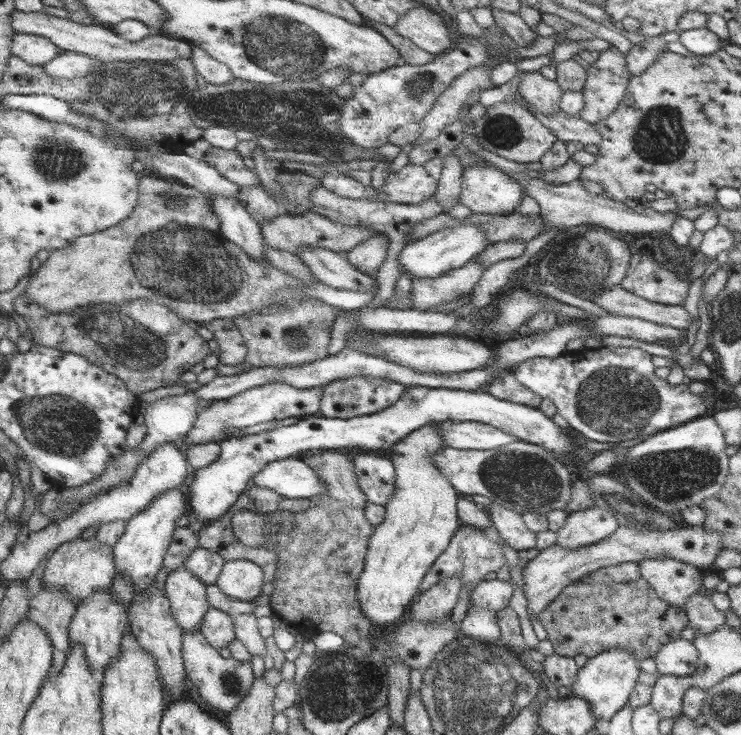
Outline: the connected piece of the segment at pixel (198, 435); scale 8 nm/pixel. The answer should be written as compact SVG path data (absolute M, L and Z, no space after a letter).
M274 381L239 392L228 400L213 401L212 405L201 408L193 428L188 430L184 442L188 444L200 444L208 442L221 443L228 438L227 433L234 429L240 429L253 424L262 424L270 420L282 420L291 416L305 417L318 414L320 397L323 387L313 387L300 390L288 383Z

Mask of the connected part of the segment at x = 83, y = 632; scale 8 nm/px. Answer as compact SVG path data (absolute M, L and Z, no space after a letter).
M96 589L95 595L83 602L71 626L73 646L84 644L88 660L91 662L92 672L101 675L105 670L120 658L124 640L124 630L128 628L128 610L112 597L110 590Z

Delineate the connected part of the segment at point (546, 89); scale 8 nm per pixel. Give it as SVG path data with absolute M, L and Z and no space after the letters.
M539 71L526 72L518 87L523 102L542 114L558 111L563 93L563 87L557 81L546 79Z

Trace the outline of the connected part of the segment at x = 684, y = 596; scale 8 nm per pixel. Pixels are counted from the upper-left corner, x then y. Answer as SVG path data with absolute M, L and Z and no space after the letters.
M670 557L642 559L638 563L640 574L643 579L648 581L648 584L656 589L656 594L659 594L661 599L668 601L678 611L684 610L686 601L691 594L700 592L702 588L702 576L700 569L696 572L690 563L680 562L678 559Z

